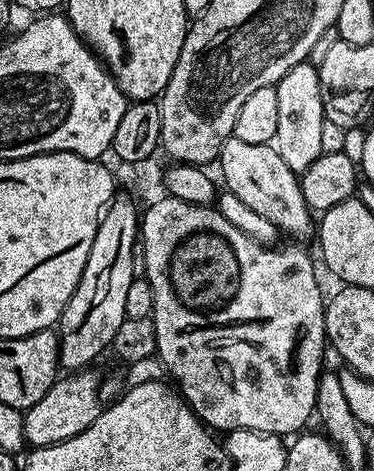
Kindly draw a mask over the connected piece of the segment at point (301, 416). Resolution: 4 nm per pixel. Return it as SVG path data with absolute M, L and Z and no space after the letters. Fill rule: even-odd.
M164 197L165 199L157 199L149 208L144 208L143 214L139 219L139 247L146 251L146 261L143 264L143 275L144 278L149 280L151 285L151 293L155 293L155 305L153 306L152 321L155 325L155 341L157 342L157 354L156 358L161 359L163 366L169 370L168 378L175 384L176 390L179 392L182 399L193 408L197 418L210 429L216 429L218 427L221 433L228 433L230 431L262 431L268 435L279 435L282 437L293 437L302 430L301 427L310 418L314 418L317 410L317 390L319 389L319 381L323 374L323 366L321 362L325 359L325 351L327 352L327 336L325 333L325 308L327 306L326 300L321 300L321 287L317 284L317 275L313 272L313 259L304 251L304 246L301 245L289 245L293 247L279 247L277 246L265 246L257 240L253 240L251 236L243 232L241 229L237 229L235 225L231 225L231 222L227 221L226 217L220 215L216 206L213 205L202 205L202 204L191 204L187 201L175 199L172 197Z

